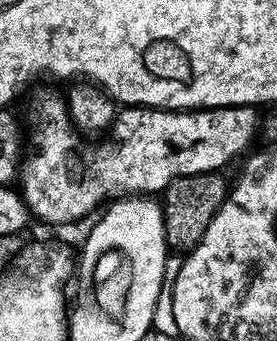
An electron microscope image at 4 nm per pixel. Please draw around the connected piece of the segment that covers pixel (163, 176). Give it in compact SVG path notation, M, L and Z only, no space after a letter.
M41 90L33 98L33 118L37 121L37 126L28 127L27 130L27 145L23 150L23 157L19 163L19 193L25 199L26 204L29 205L29 213L34 219L42 218L45 222L73 222L76 218L81 218L84 214L89 213L101 200L106 201L110 198L122 197L126 192L144 192L146 195L153 196L158 192L164 192L168 188L171 180L177 178L179 175L187 174L206 174L208 172L217 172L232 160L236 154L244 155L250 149L249 140L258 134L259 112L257 106L210 106L204 110L162 110L155 106L129 106L125 110L118 113L114 117L113 125L110 126L109 131L104 135L100 146L94 148L88 164L85 163L85 158L81 155L81 141L82 135L75 132L71 125L70 119L67 117L67 107L60 97L57 98L49 90Z

